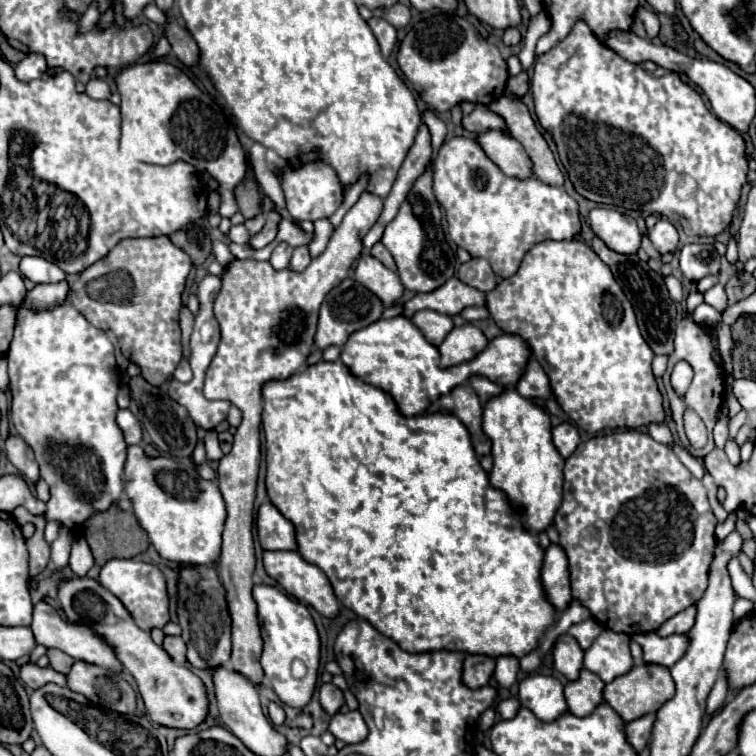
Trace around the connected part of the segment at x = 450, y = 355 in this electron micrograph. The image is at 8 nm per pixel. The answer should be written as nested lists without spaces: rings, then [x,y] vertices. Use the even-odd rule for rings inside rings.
[[[472,324],[456,326],[438,348],[442,356],[440,368],[450,368],[450,366],[470,362],[486,348],[486,344],[488,344],[486,336],[476,326]]]

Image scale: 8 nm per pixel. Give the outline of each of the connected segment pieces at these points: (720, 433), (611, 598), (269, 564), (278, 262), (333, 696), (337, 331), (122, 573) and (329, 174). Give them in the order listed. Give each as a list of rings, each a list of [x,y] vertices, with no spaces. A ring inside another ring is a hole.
[[[722,416],[714,426],[714,442],[718,448],[724,448],[726,440],[728,440],[728,422],[730,422],[730,418]]]
[[[624,430],[624,432],[612,432],[608,436],[604,436],[604,434],[594,436],[586,442],[582,442],[574,450],[574,454],[566,460],[566,466],[564,466],[564,502],[554,516],[554,524],[560,532],[560,546],[566,550],[566,556],[570,562],[572,596],[576,600],[580,600],[592,612],[592,616],[600,624],[604,624],[604,628],[624,632],[630,636],[640,634],[640,632],[656,632],[666,620],[670,620],[672,616],[676,616],[684,608],[696,604],[708,586],[708,568],[712,562],[714,548],[716,548],[714,528],[716,528],[718,520],[716,520],[716,516],[708,504],[706,490],[704,490],[702,482],[690,474],[690,470],[678,460],[678,456],[666,444],[656,442],[646,432]],[[654,480],[656,480],[656,524],[654,524]]]
[[[278,550],[278,552],[264,552],[264,568],[266,572],[294,598],[298,598],[304,604],[310,604],[314,610],[318,610],[326,618],[336,618],[340,614],[340,604],[338,598],[332,590],[332,584],[328,582],[326,574],[318,568],[306,562],[298,552],[290,550]]]
[[[280,242],[280,244],[274,248],[272,256],[270,256],[272,268],[274,268],[274,270],[284,270],[284,268],[288,268],[290,258],[292,258],[292,250],[294,250],[292,246],[288,246],[286,242]]]
[[[322,684],[320,688],[320,704],[324,706],[324,710],[328,710],[328,714],[336,714],[340,710],[340,706],[344,704],[344,694],[340,688],[336,688],[334,684]]]
[[[344,278],[336,288],[332,288],[322,306],[320,306],[320,318],[318,318],[318,330],[314,336],[314,346],[324,350],[328,346],[344,346],[348,336],[372,322],[376,322],[382,316],[382,302],[370,294],[364,286],[356,284],[352,278]]]
[[[110,560],[100,570],[100,584],[124,604],[124,608],[132,614],[134,622],[142,630],[150,632],[152,628],[164,628],[170,620],[170,598],[166,590],[166,578],[154,564],[140,560]]]
[[[310,162],[296,170],[286,168],[282,174],[282,190],[286,196],[288,212],[296,222],[302,220],[314,222],[318,218],[328,218],[336,212],[336,208],[342,204],[344,198],[344,186],[340,178],[336,176],[336,170],[326,162]]]

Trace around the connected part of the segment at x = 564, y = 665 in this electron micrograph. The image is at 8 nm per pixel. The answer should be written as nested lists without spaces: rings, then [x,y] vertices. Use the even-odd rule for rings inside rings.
[[[562,634],[554,646],[554,668],[568,680],[578,680],[582,670],[584,650],[570,634]]]

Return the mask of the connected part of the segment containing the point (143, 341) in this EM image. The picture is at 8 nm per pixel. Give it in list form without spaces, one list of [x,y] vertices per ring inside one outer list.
[[[168,236],[124,238],[108,256],[80,272],[70,288],[68,300],[92,326],[112,330],[122,354],[140,366],[142,376],[152,382],[152,386],[162,386],[172,378],[182,358],[178,312],[190,270],[190,256],[176,248]]]

